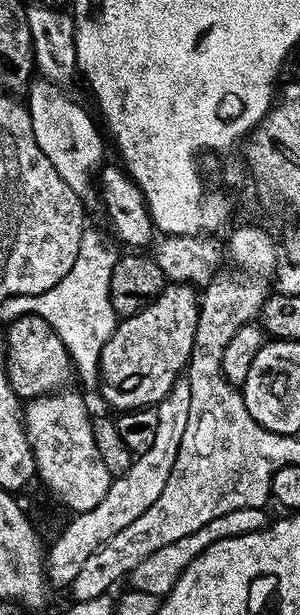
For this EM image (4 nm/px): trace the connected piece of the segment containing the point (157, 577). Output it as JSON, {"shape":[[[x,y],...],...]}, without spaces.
{"shape":[[[239,507],[228,511],[227,514],[217,515],[207,522],[205,526],[197,528],[195,532],[186,533],[183,538],[177,539],[174,543],[169,543],[161,549],[150,553],[147,557],[147,570],[142,574],[135,574],[131,578],[132,589],[143,591],[156,598],[164,597],[173,588],[174,582],[180,576],[182,569],[186,567],[196,557],[207,549],[210,544],[223,537],[242,536],[245,533],[258,532],[266,527],[269,522],[268,511],[257,507]]]}

